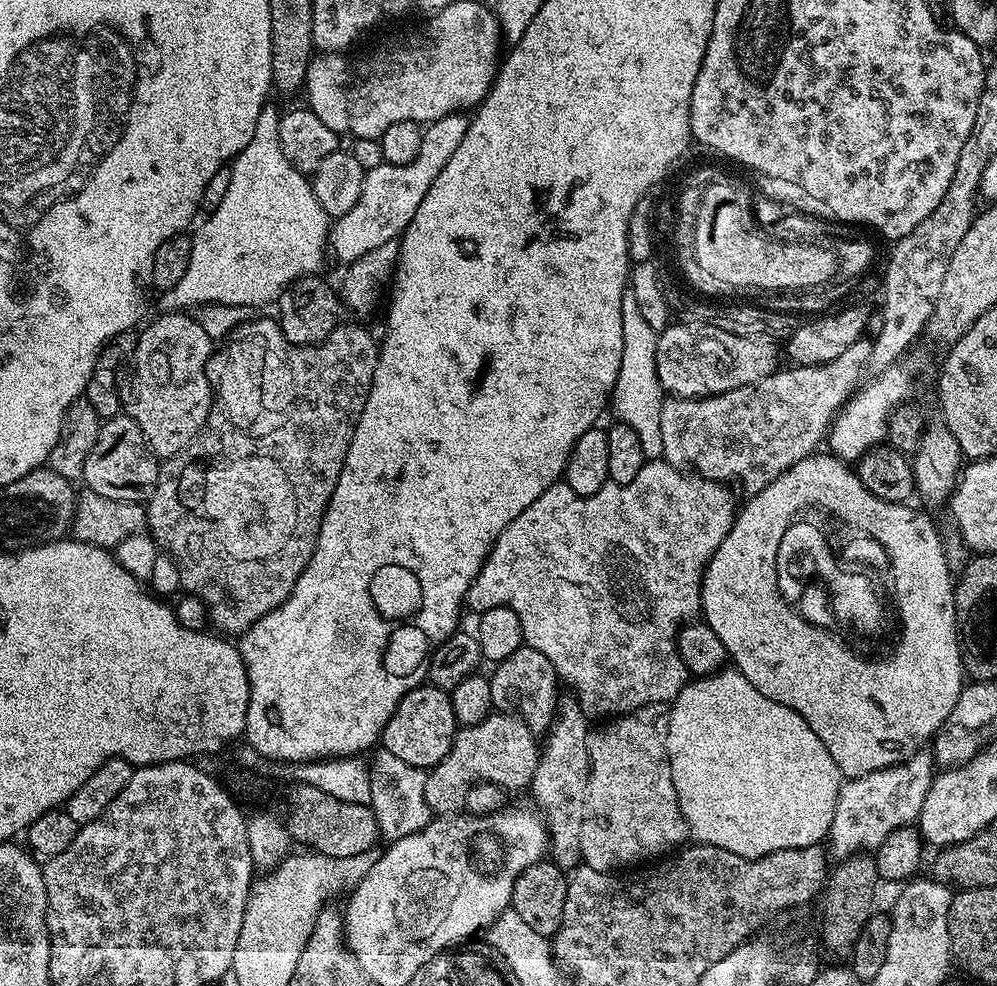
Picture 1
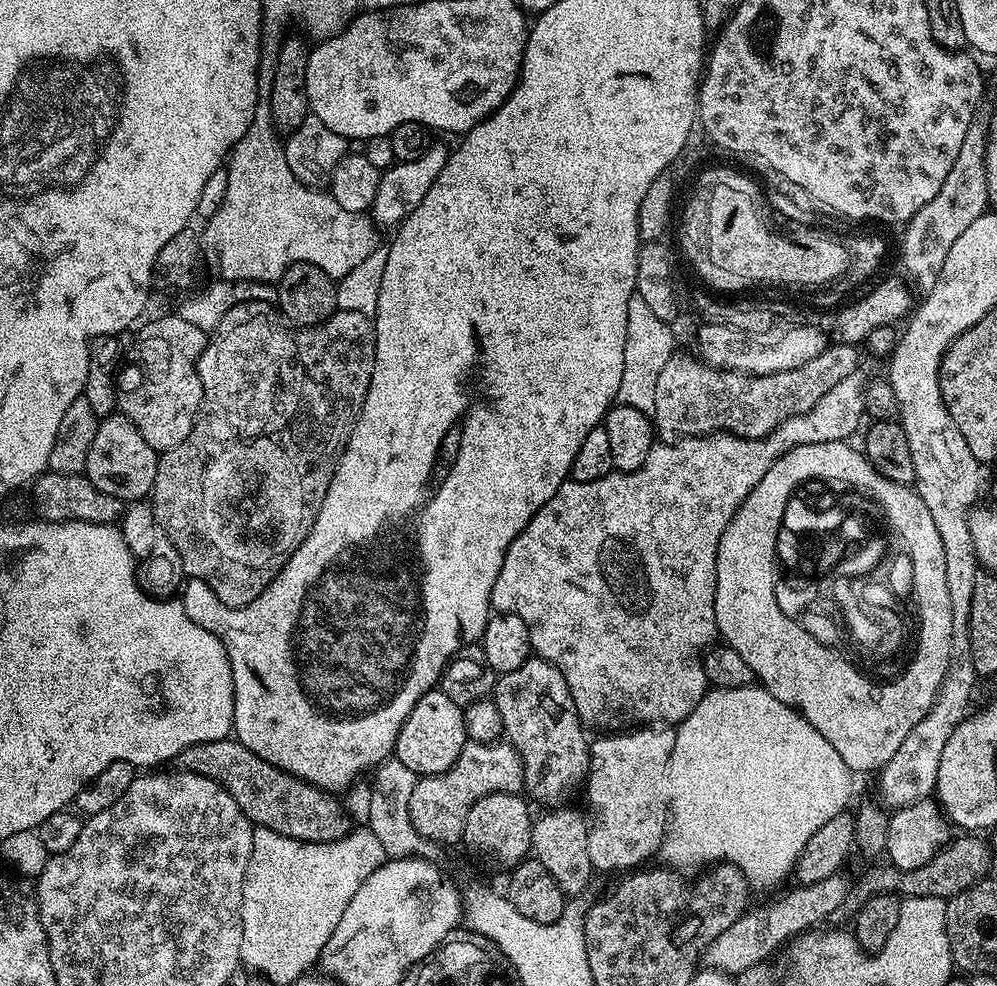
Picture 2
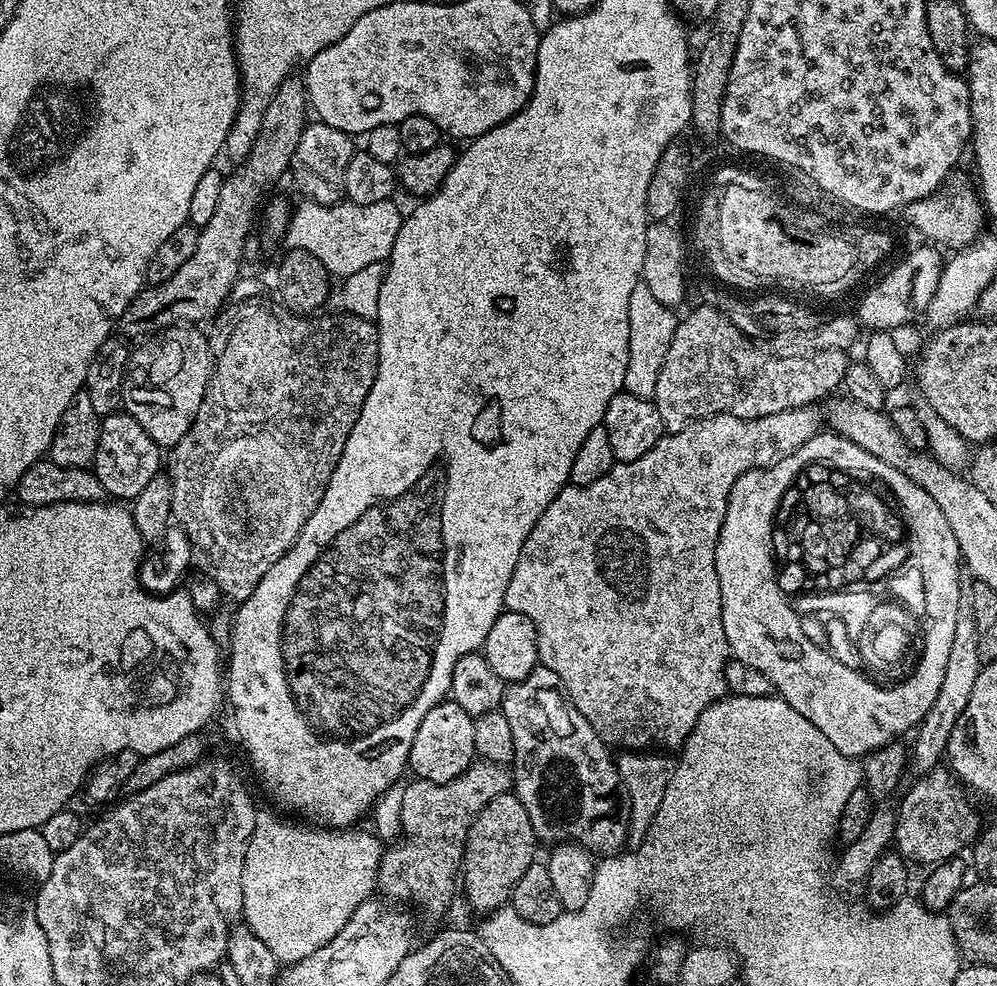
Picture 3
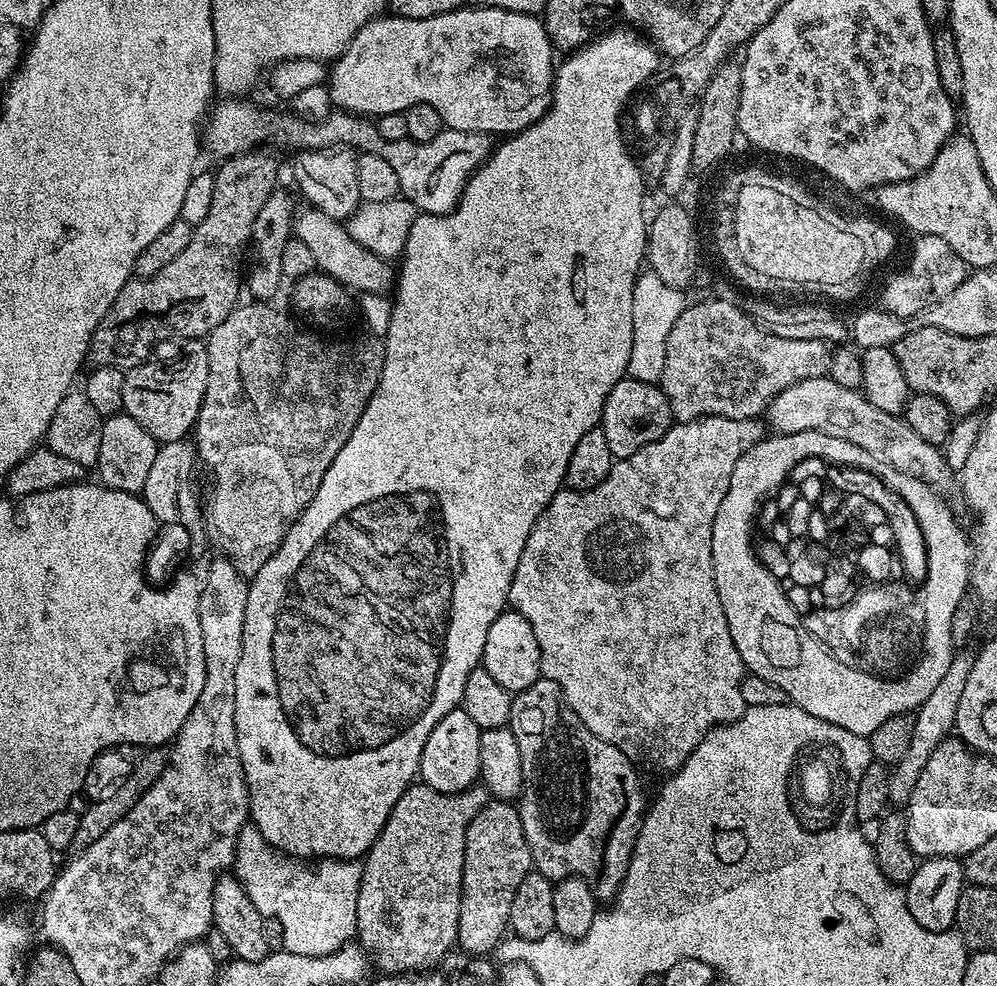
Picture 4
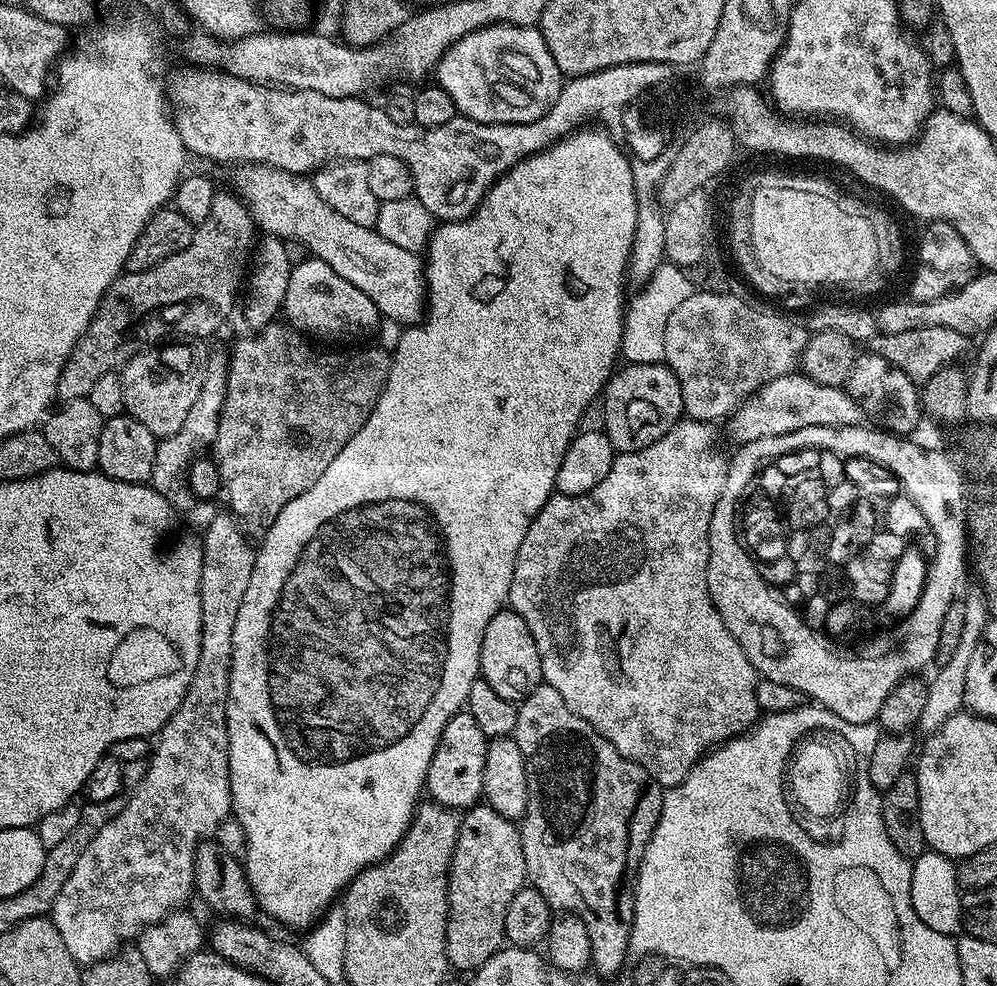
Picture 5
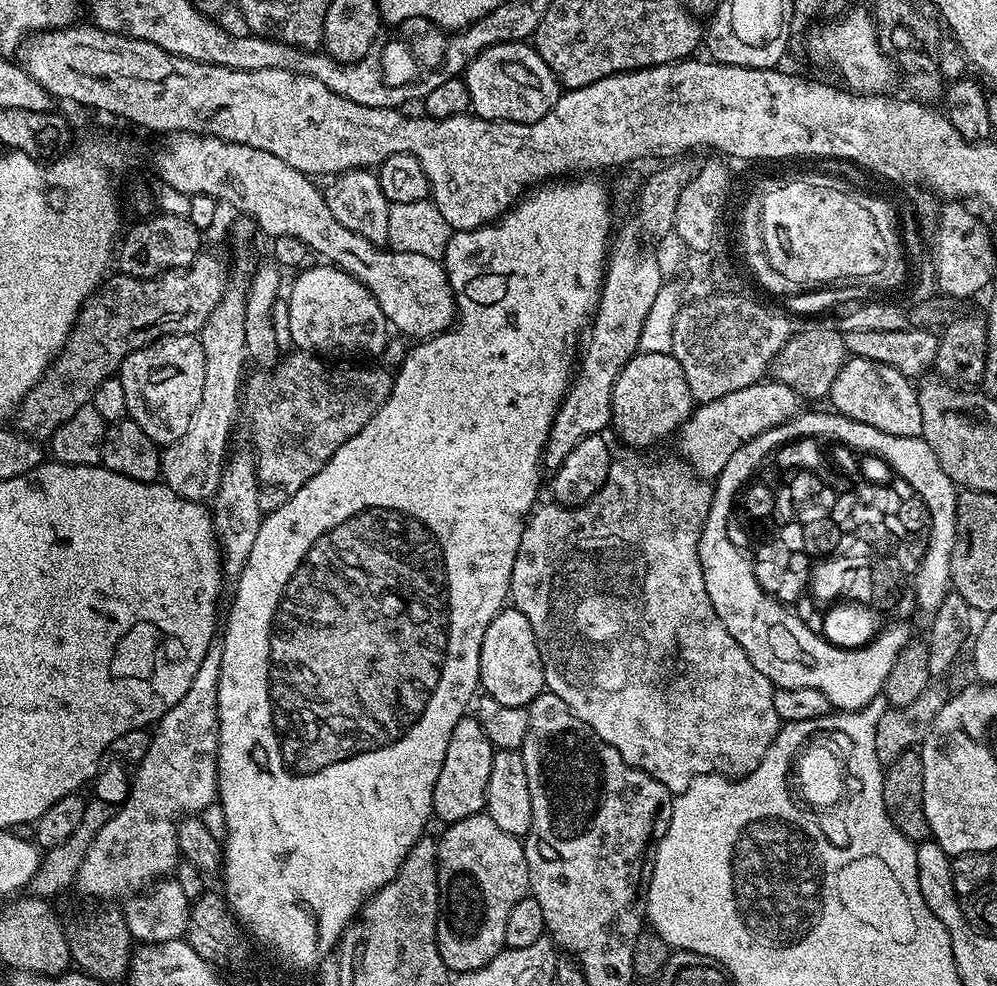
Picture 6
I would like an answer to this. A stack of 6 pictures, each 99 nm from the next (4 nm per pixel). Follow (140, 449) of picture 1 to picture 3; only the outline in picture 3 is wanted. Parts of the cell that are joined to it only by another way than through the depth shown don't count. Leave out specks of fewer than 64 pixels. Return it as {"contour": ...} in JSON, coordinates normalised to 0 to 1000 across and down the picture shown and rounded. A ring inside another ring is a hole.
{"contour":[[[105,422],[100,427],[98,456],[91,474],[109,504],[120,509],[131,509],[138,501],[142,501],[142,497],[146,497],[150,485],[154,485],[161,478],[162,455],[152,447],[150,440],[146,440],[146,436],[142,436],[142,432],[138,432],[138,428],[134,428],[132,422]]]}

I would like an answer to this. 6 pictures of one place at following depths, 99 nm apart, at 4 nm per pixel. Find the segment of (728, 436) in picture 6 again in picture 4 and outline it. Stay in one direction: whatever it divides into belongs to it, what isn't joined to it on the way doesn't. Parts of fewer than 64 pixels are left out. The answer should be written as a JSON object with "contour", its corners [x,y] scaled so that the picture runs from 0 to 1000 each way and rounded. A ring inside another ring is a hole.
{"contour":[[[830,379],[820,383],[808,383],[796,391],[788,391],[788,396],[784,396],[784,400],[780,400],[770,409],[768,430],[778,440],[783,438],[796,440],[800,436],[824,436],[824,440],[834,440],[836,444],[846,444],[848,448],[857,448],[857,452],[865,452],[867,456],[877,460],[879,465],[893,469],[895,475],[901,475],[910,483],[921,485],[926,491],[940,497],[948,497],[947,495],[953,494],[954,491],[956,494],[957,491],[957,479],[956,476],[955,479],[951,476],[953,471],[948,459],[942,453],[929,448],[920,437],[915,436],[906,421],[898,422],[897,420],[889,420],[889,416],[881,416],[881,412],[877,412],[877,408],[868,404],[866,397],[841,391],[841,387],[837,387],[834,380]]]}

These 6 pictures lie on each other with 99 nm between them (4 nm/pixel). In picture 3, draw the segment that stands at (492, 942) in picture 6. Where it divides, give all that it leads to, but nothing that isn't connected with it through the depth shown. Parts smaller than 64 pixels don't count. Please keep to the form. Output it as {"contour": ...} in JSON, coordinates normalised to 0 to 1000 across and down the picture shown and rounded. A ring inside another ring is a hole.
{"contour":[[[517,802],[499,805],[475,830],[467,846],[467,858],[463,873],[463,905],[469,908],[469,917],[480,927],[492,927],[505,921],[514,912],[520,890],[539,871],[540,853],[536,838],[532,838],[532,826],[518,807]]]}

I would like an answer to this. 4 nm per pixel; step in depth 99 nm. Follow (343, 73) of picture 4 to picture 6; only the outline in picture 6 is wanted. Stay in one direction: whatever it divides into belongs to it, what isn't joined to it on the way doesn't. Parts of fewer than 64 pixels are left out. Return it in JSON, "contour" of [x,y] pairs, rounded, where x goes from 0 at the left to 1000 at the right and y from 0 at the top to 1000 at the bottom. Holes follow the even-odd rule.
{"contour":[[[524,41],[504,43],[477,54],[469,62],[463,80],[469,92],[474,95],[502,93],[501,117],[525,126],[531,126],[548,117],[556,103],[560,103],[564,92],[564,86],[552,67],[544,63],[533,44]]]}

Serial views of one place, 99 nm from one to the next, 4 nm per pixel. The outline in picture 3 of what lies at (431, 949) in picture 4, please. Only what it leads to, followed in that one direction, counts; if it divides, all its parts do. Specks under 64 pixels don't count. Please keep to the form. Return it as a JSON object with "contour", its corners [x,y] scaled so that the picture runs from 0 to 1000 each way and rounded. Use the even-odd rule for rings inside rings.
{"contour":[[[478,769],[474,771],[473,776],[471,776],[467,781],[463,781],[463,785],[459,785],[459,789],[451,789],[451,793],[443,793],[440,795],[439,793],[418,791],[416,789],[410,790],[410,792],[405,795],[405,804],[403,805],[403,813],[401,814],[401,842],[403,845],[403,851],[400,854],[394,855],[392,858],[384,861],[381,869],[381,877],[379,878],[379,890],[377,891],[379,905],[382,910],[388,911],[390,914],[405,915],[401,913],[410,913],[411,916],[418,917],[423,924],[430,925],[433,929],[441,929],[449,920],[452,919],[453,908],[455,908],[456,905],[459,905],[459,885],[463,880],[469,839],[473,837],[475,830],[479,830],[479,826],[483,822],[483,817],[487,817],[487,813],[491,813],[499,805],[508,805],[509,803],[515,802],[516,796],[514,794],[514,784],[509,778],[507,778],[507,776],[496,775],[490,771]]]}

